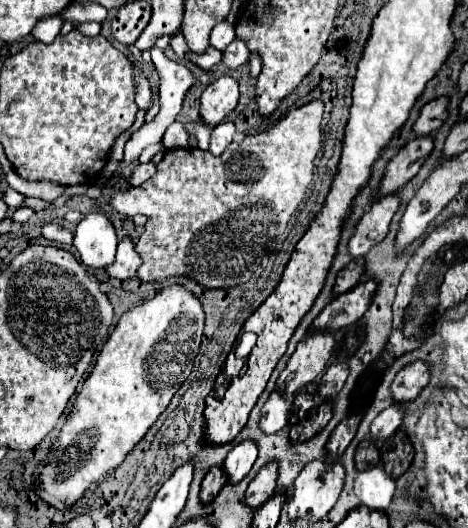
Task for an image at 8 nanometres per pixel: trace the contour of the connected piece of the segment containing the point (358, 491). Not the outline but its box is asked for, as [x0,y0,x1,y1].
[354,466,394,510]

